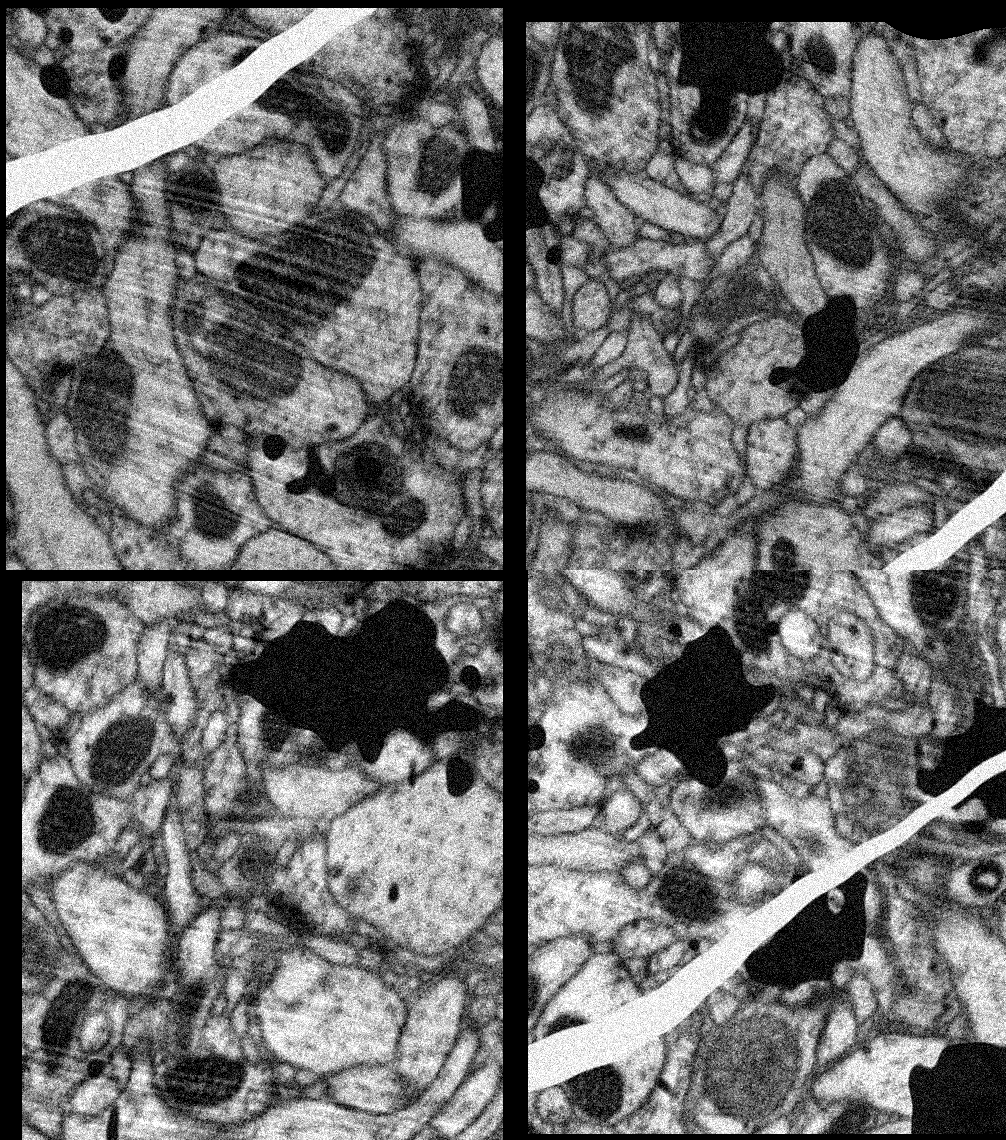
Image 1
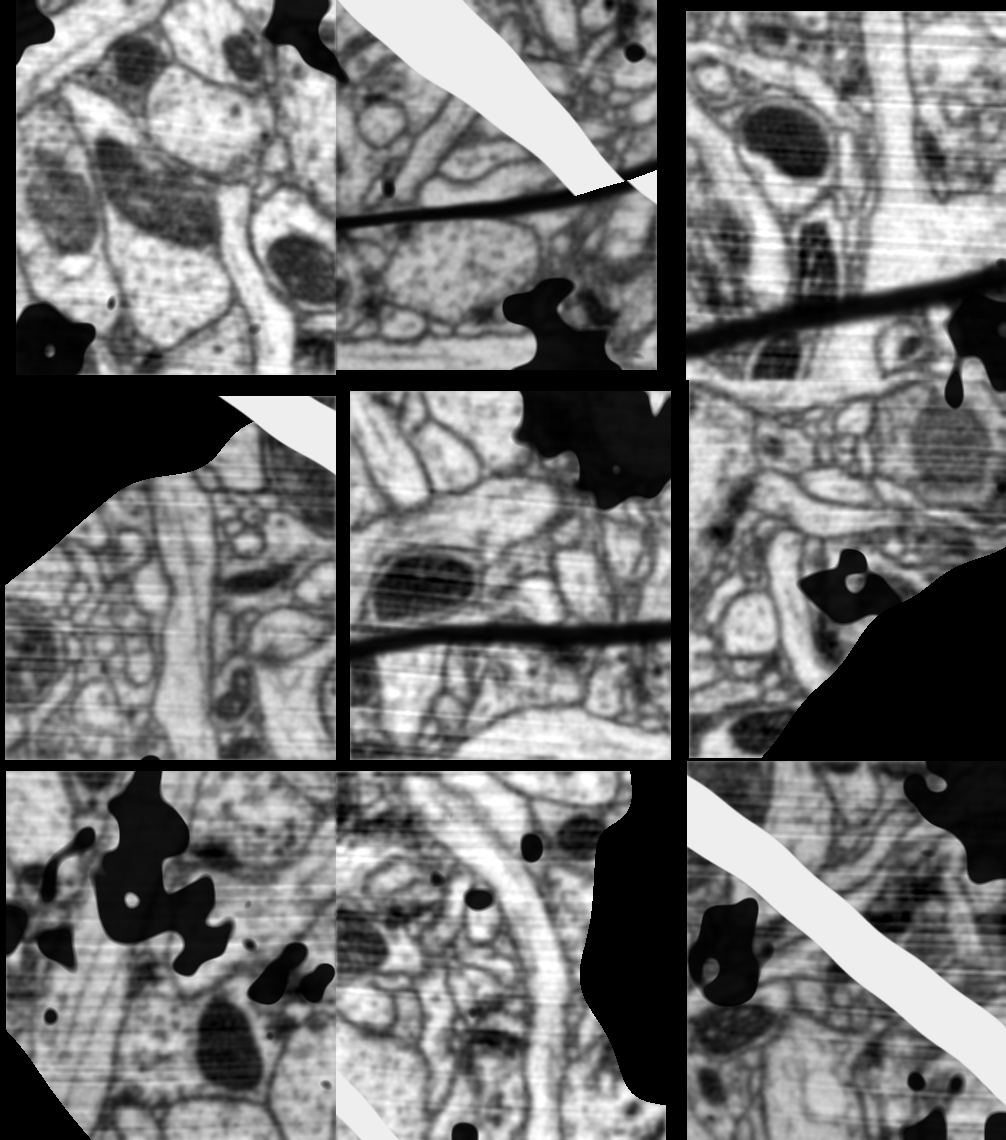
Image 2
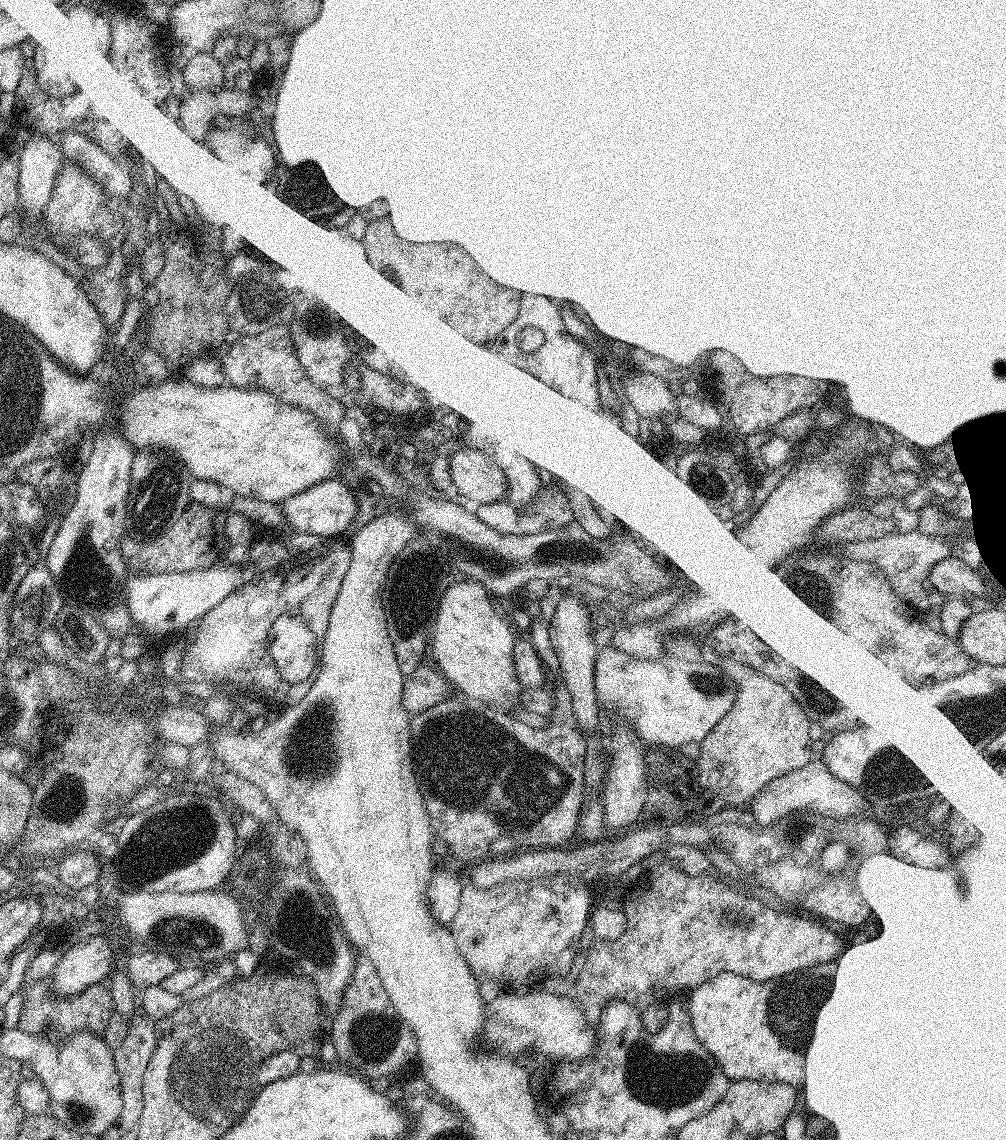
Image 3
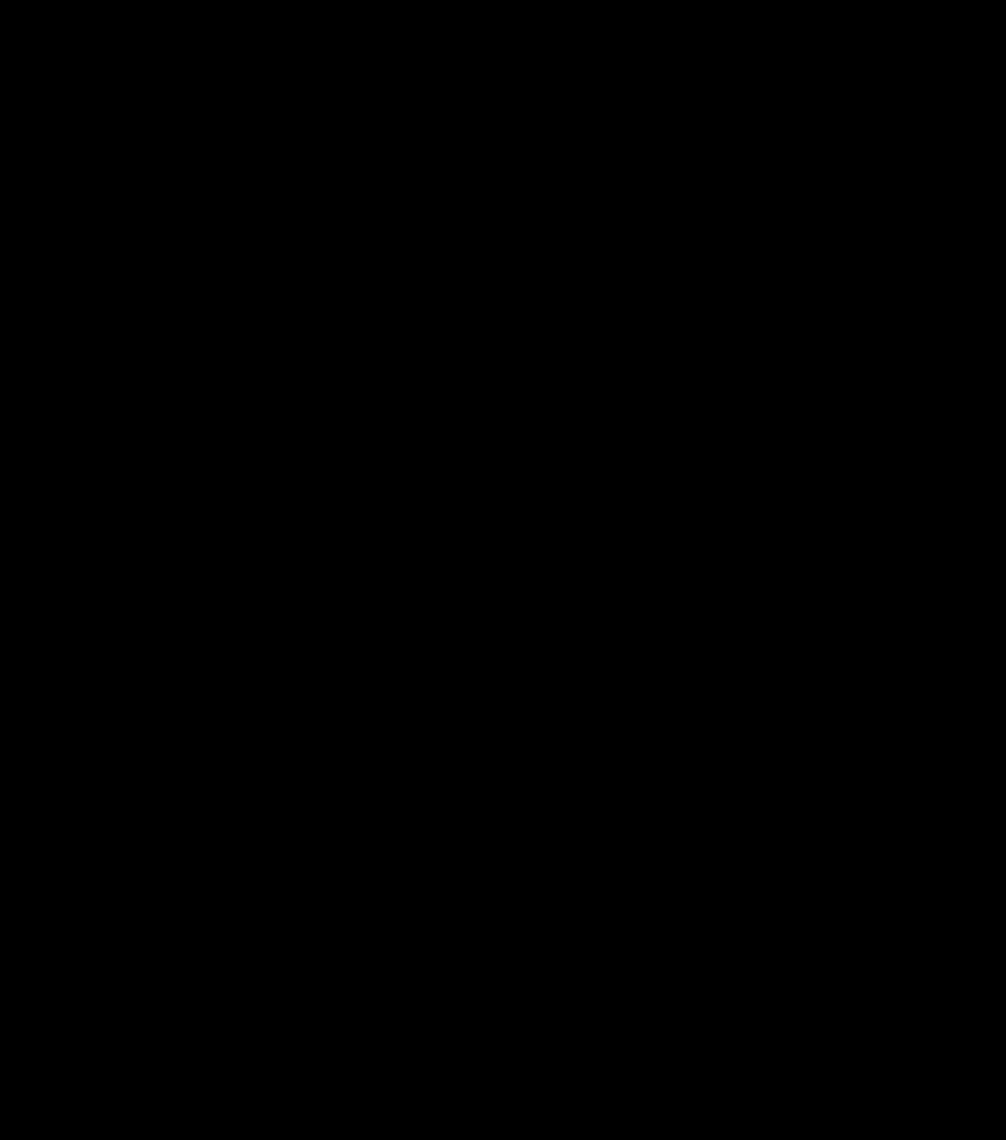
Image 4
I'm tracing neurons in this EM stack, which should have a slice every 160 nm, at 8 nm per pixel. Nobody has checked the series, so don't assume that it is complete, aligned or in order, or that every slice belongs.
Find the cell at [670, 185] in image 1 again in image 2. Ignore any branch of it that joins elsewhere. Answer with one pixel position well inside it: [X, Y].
[601, 9]

